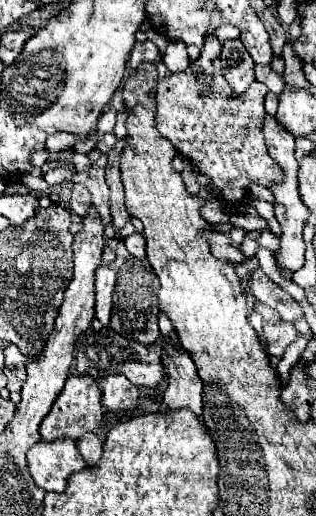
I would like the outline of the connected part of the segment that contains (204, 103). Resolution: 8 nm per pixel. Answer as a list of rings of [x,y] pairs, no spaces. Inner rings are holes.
[[[207,37],[203,51],[195,63],[181,73],[171,73],[157,83],[157,131],[169,139],[175,149],[185,155],[191,165],[211,179],[221,201],[229,207],[247,203],[247,189],[251,185],[273,187],[283,181],[281,167],[269,157],[261,125],[265,117],[263,99],[267,87],[259,81],[253,83],[239,99],[235,99],[231,85],[223,79],[219,63],[221,41]]]

